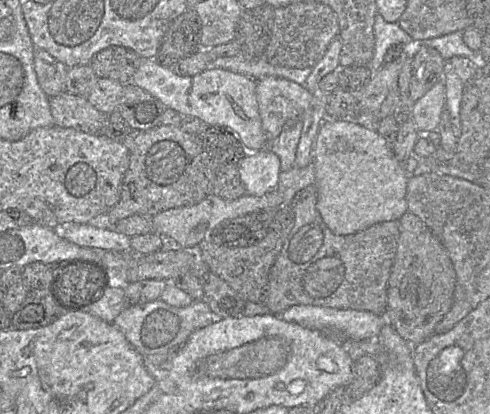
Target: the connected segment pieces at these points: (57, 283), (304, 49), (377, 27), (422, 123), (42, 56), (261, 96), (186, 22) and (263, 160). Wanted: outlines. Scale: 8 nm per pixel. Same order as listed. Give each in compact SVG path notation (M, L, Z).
M76 264L55 271L52 289L57 300L69 307L87 305L97 302L103 295L106 280L97 268Z
M295 2L274 8L272 36L265 51L265 59L272 65L289 68L313 67L325 54L331 41L339 35L339 21L328 5L320 2Z
M379 13L374 22L375 48L372 59L367 64L371 70L371 79L383 65L387 50L395 44L403 44L405 47L417 45L408 33L406 33L398 22L387 22Z
M441 80L413 104L410 118L419 131L434 130L438 128L444 109L445 83Z
M35 49L34 69L41 89L48 97L66 91L67 68L47 51Z
M278 77L256 80L256 98L267 143L274 141L287 120L302 117L313 94L303 85Z
M193 8L175 18L162 38L155 60L181 76L193 76L209 67L208 49L201 44L202 21Z
M270 149L250 151L239 161L238 168L246 194L260 196L276 190L281 163Z

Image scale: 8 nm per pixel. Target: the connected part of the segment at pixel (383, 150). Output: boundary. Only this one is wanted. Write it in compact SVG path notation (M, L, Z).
M326 119L317 134L312 159L317 210L334 234L353 234L380 222L398 221L408 211L406 190L410 175L376 129Z

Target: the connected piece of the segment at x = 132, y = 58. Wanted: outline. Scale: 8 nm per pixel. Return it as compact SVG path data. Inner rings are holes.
M110 46L96 53L89 66L93 69L98 78L107 78L125 84L131 82L134 73L143 59L148 58L142 58L132 49L120 46Z

